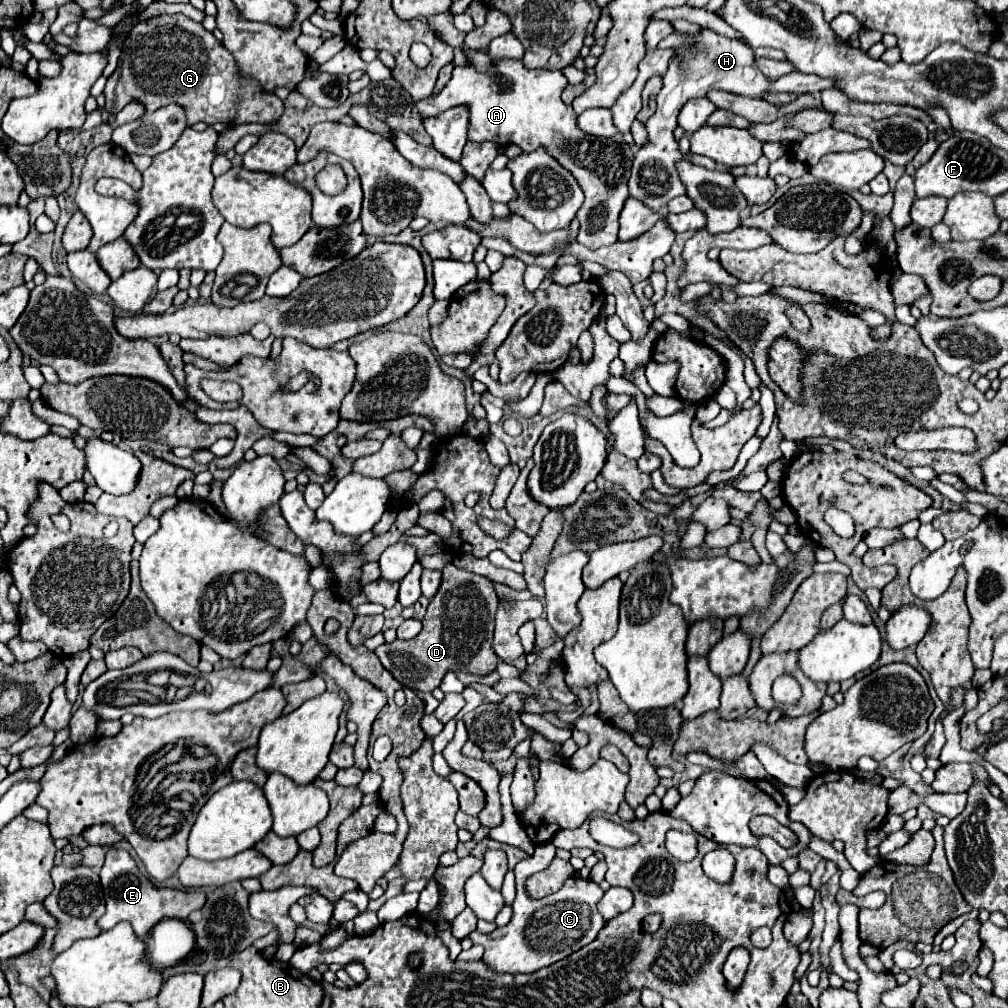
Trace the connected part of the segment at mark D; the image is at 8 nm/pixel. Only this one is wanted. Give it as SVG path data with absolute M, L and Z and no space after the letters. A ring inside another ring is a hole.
M447 564L443 568L443 578L437 594L431 598L425 620L423 620L423 630L411 638L411 640L395 640L393 644L381 644L375 654L379 656L381 664L393 674L397 682L411 690L421 690L421 692L433 692L441 680L445 678L447 672L467 672L467 674L477 674L477 676L487 676L495 672L497 668L497 654L491 648L493 640L493 620L495 620L495 610L497 610L497 592L491 580L485 576L477 576L473 572L461 570L453 564Z

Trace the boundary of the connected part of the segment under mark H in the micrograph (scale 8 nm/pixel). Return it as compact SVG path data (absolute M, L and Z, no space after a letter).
M701 28L699 34L683 34L685 38L693 38L689 44L681 40L673 40L673 44L659 44L659 48L673 48L675 56L669 60L669 70L663 76L663 88L657 94L657 110L645 122L649 140L635 152L631 180L629 180L629 194L637 200L651 206L651 196L681 196L685 194L685 186L677 174L675 164L683 160L683 154L677 148L677 140L673 130L677 128L679 110L685 106L687 100L705 96L713 88L721 88L731 94L741 96L757 96L761 98L765 90L775 92L797 92L797 94L817 94L825 88L835 86L835 78L821 78L815 74L801 74L793 72L781 76L777 82L767 82L763 72L753 62L753 50L741 40L729 40L725 36L715 34L709 28Z

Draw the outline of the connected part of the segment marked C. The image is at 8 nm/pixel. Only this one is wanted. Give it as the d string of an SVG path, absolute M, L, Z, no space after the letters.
M551 842L541 844L541 848L535 848L533 856L521 860L515 866L517 896L513 900L511 922L503 928L495 928L491 934L481 934L477 930L471 934L473 944L481 944L485 948L483 960L495 972L529 974L553 962L559 962L561 958L567 958L569 954L587 946L605 926L605 920L597 912L597 902L603 898L603 890L591 878L583 880L579 876L571 876L559 892L541 900L529 900L529 896L525 896L525 880L531 874L539 872L539 858L545 858L547 850L555 850L555 846Z

